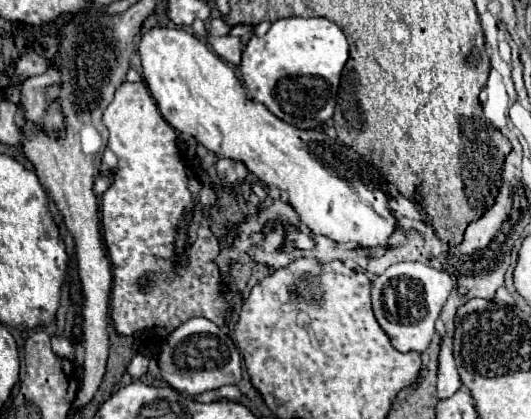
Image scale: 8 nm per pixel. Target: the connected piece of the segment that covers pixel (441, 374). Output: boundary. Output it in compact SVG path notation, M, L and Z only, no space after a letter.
M442 344L440 348L440 366L438 366L438 398L450 398L460 390L462 382L456 370L456 362L452 356L452 348Z

